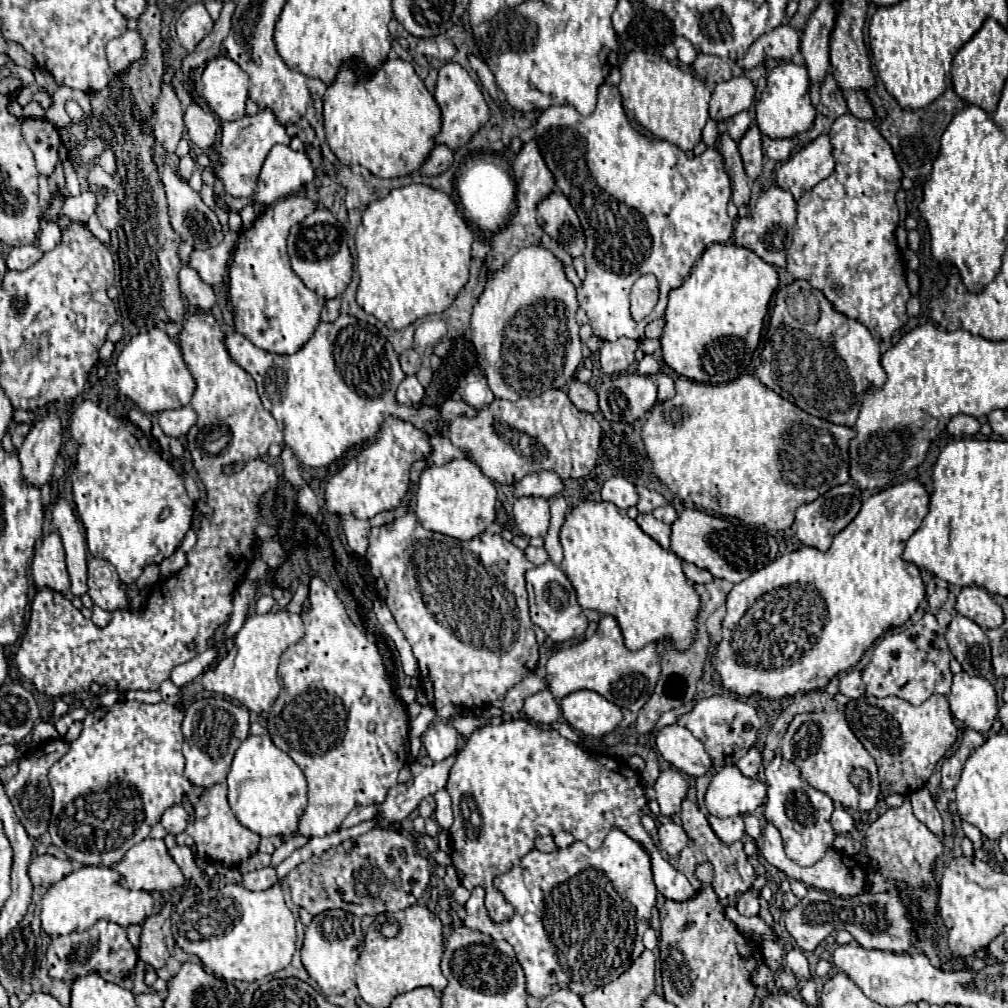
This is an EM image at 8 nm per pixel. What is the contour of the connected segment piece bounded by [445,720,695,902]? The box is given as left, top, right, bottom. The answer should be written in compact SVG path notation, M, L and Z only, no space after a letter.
M509 720L497 726L489 724L477 728L471 736L465 738L463 748L457 752L445 790L453 800L455 814L455 822L449 828L453 842L451 860L457 870L459 882L467 890L473 890L475 886L489 888L493 884L493 878L513 868L513 864L517 864L517 860L521 860L521 856L525 856L525 852L533 848L533 840L541 834L553 836L561 830L567 830L575 836L575 840L589 844L589 848L599 848L609 830L621 828L651 854L655 886L667 900L685 902L695 894L689 880L667 860L663 860L661 852L641 826L641 808L647 804L647 798L643 794L639 774L625 766L625 762L619 758L609 758L607 754L597 752L593 756L591 752L581 750L577 744L563 738L555 730L539 730L527 720Z

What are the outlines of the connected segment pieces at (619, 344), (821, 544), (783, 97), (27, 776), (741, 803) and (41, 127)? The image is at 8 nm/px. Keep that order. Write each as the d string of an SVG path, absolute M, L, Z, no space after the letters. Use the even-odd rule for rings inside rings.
M619 338L615 342L603 342L603 348L599 350L599 362L601 370L605 374L617 374L629 368L629 364L635 362L635 350L637 342L631 338Z
M843 484L843 486L831 488L825 496L819 496L817 500L797 508L797 516L795 516L797 538L805 546L813 546L813 548L825 552L831 546L833 536L839 534L857 516L859 508L861 508L861 490L859 488L855 488L851 484Z
M779 62L767 76L767 86L755 106L755 122L759 124L765 136L773 138L791 138L813 128L815 106L809 98L809 74L803 64Z
M51 740L45 744L45 748L39 746L37 750L33 750L29 758L19 762L19 772L5 782L5 792L31 838L39 838L47 830L49 816L51 816L51 788L47 782L47 772L57 760L61 760L61 756L67 752L67 746L69 744L65 740ZM43 808L45 808L45 818L43 818Z
M729 764L721 768L707 792L705 792L705 812L717 818L737 816L737 814L751 814L759 808L765 800L765 784L757 778L747 778L737 772L737 766Z
M23 120L21 132L25 142L35 154L37 170L45 176L53 172L53 166L57 164L57 150L61 146L61 138L57 136L57 128L53 128L47 120Z

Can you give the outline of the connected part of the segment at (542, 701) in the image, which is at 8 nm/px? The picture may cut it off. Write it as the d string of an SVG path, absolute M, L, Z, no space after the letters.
M547 688L525 698L523 710L527 712L529 718L543 722L543 724L553 724L559 718L559 704L555 702L555 698L551 696L551 692Z

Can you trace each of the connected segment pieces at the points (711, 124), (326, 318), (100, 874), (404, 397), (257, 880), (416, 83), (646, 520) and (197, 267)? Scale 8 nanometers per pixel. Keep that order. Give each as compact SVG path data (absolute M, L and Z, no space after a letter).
M709 118L707 120L707 124L705 124L705 128L703 128L703 142L707 144L707 146L713 146L715 142L717 142L717 120L713 120L713 118Z
M339 298L327 300L325 306L323 306L323 312L321 312L321 320L323 322L333 322L337 316L339 316Z
M89 866L89 868L73 870L69 876L59 880L57 884L53 884L45 892L45 896L41 898L41 926L43 926L43 930L47 934L71 934L73 930L83 932L85 928L93 926L101 918L105 918L109 922L115 922L115 924L119 924L123 928L127 928L129 924L143 924L155 910L153 894L149 894L145 890L133 892L133 890L121 886L119 880L121 880L121 874L115 872L113 868L105 868L105 866Z
M407 376L397 388L397 402L403 406L417 406L425 396L423 386L415 376Z
M273 868L253 870L253 872L243 874L243 878L241 878L241 884L247 890L265 890L265 888L273 886L275 882L277 882L277 876L275 876L275 870Z
M401 58L387 60L367 80L355 72L353 64L343 64L335 82L327 88L327 96L323 102L325 102L323 106L325 132L333 154L339 158L341 164L345 166L359 164L377 178L397 178L419 172L425 160L429 158L431 150L435 148L437 134L441 132L439 104L427 92L423 80L415 74L413 66Z
M639 514L639 516L635 518L635 522L639 524L639 528L641 528L647 536L651 536L653 540L657 540L663 548L669 548L669 526L667 526L667 524L655 520L651 514Z
M227 236L221 244L213 248L193 250L187 264L199 274L203 282L207 282L209 286L217 286L223 282L223 276L227 272L231 250L233 250L233 238Z

